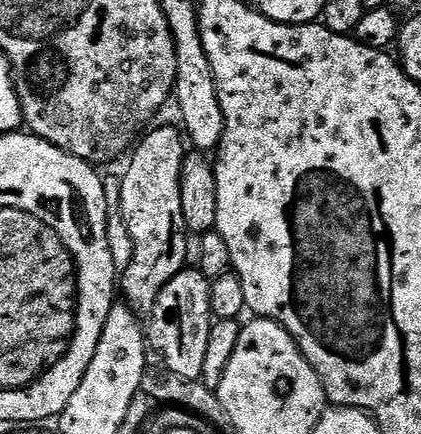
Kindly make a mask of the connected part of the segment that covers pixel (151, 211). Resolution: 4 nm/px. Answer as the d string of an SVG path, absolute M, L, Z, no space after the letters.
M157 128L147 136L145 134L134 147L130 155L131 162L121 182L120 217L131 235L137 234L138 240L135 261L128 263L121 274L126 282L167 284L187 264L189 231L184 224L180 198L180 172L185 149L181 142L182 135L176 130Z

